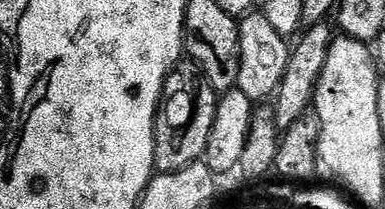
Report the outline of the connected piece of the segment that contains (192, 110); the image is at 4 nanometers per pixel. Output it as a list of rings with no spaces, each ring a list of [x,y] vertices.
[[[182,61],[175,73],[165,83],[165,92],[157,111],[155,124],[155,160],[156,173],[170,174],[187,168],[192,162],[204,159],[205,149],[211,136],[211,128],[215,124],[215,112],[219,101],[218,91],[210,82],[198,80],[198,71],[194,63]]]

